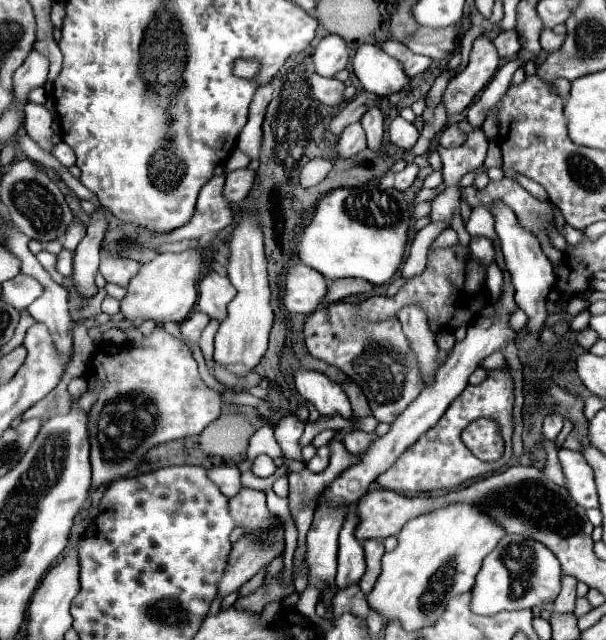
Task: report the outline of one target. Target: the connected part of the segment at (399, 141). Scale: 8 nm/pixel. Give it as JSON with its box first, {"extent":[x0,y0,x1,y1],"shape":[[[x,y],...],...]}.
{"extent":[389,117,419,149],"shape":[[[395,117],[389,125],[389,139],[391,139],[391,145],[399,147],[399,149],[411,149],[415,143],[417,143],[417,137],[419,137],[419,131],[413,123],[405,121],[403,117]]]}

